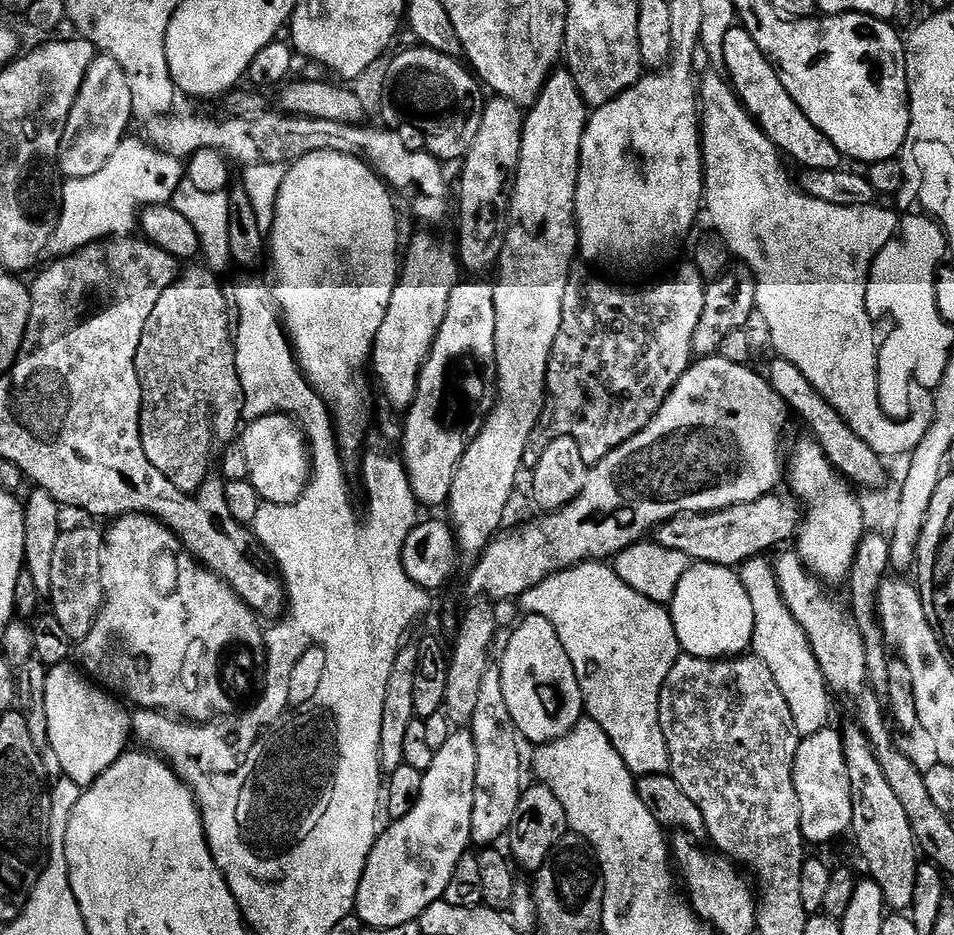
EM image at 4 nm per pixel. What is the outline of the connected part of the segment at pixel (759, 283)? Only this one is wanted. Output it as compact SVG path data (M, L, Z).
M709 70L699 77L698 111L702 117L706 216L708 212L717 228L713 229L727 244L729 253L735 259L737 256L740 259L737 261L743 262L756 277L756 312L768 327L768 336L776 347L775 355L786 362L794 362L794 366L806 374L806 382L830 402L870 450L882 458L907 457L918 442L922 442L926 429L924 424L920 424L920 428L908 428L908 424L880 424L872 332L868 332L868 316L864 316L868 270L876 254L897 235L897 213L892 208L893 213L872 204L838 206L805 196L788 177L781 153L740 103L731 83L721 73Z

